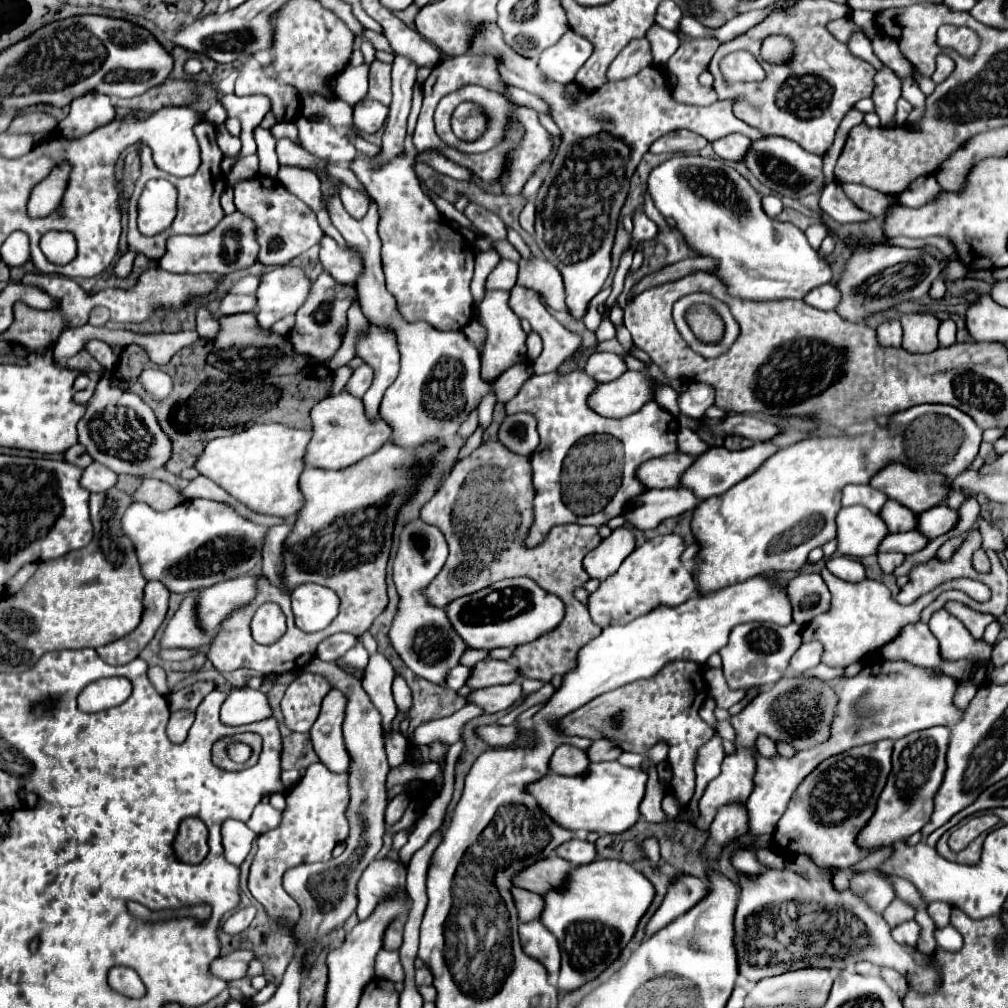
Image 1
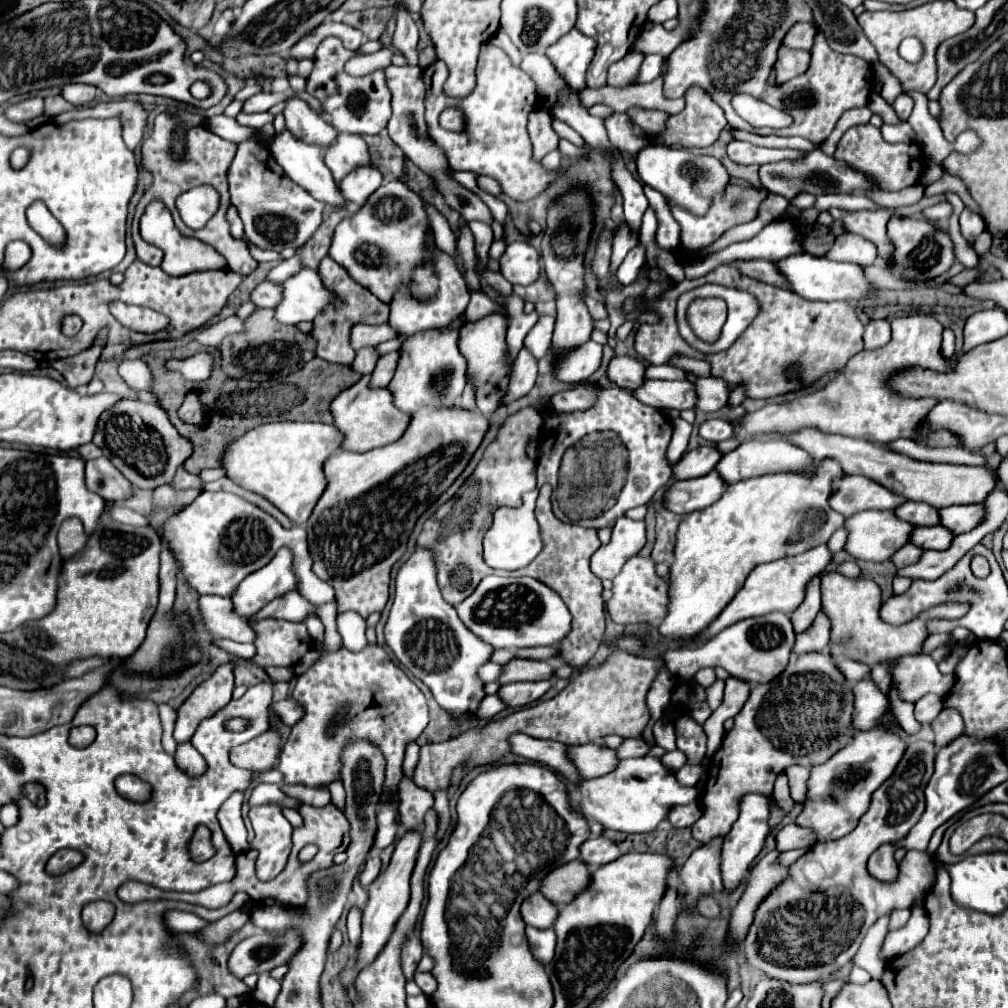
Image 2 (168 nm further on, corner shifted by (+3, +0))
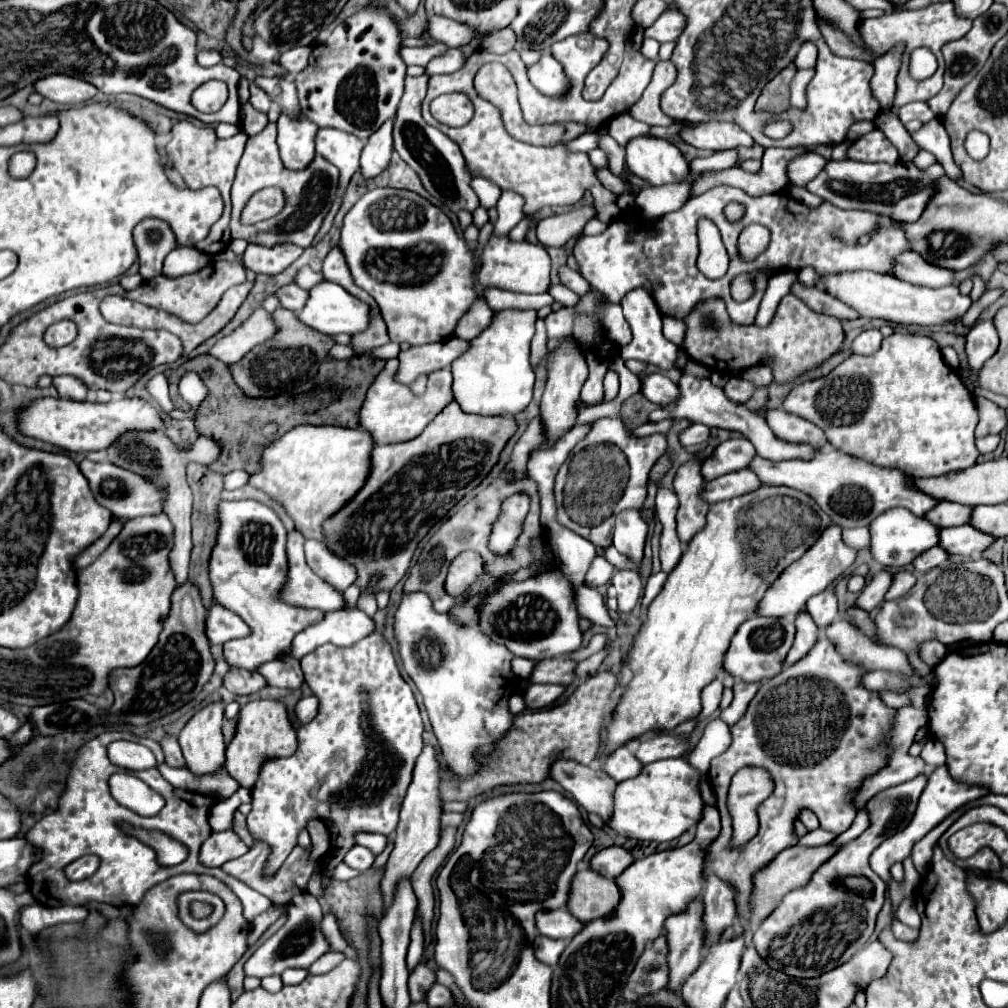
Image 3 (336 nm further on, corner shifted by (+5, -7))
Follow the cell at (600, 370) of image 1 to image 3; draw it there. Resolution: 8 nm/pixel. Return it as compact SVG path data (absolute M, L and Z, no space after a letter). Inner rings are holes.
M662 373L642 375L640 377L640 393L656 405L670 405L678 397L676 385Z

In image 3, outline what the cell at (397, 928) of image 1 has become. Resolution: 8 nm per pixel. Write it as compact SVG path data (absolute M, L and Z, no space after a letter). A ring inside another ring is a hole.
M418 963L416 969L410 971L410 977L408 977L408 987L410 987L412 1001L424 999L424 993L428 991L428 985L432 985L432 981L434 981L434 971L428 969L426 965Z

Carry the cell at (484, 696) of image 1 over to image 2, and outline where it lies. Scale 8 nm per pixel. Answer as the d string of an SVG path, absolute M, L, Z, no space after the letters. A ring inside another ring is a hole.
M512 682L504 684L498 694L504 702L508 702L510 708L522 708L542 698L550 686L552 682Z

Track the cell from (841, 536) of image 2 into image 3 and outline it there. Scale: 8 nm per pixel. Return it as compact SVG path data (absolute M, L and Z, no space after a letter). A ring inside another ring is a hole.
M858 527L858 529L844 529L842 531L842 541L860 551L860 549L866 549L868 547L868 541L870 541L870 533L868 533L868 527Z

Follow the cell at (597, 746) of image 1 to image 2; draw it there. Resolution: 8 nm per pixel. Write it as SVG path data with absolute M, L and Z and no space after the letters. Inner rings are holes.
M638 736L638 738L628 738L618 748L618 758L636 758L636 756L646 756L648 752L650 752L650 746L642 736Z

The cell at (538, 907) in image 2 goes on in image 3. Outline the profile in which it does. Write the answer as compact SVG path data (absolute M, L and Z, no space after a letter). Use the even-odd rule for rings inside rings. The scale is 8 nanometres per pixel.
M550 909L536 913L536 929L540 935L552 937L552 939L572 939L580 931L580 921L572 917L566 909Z

